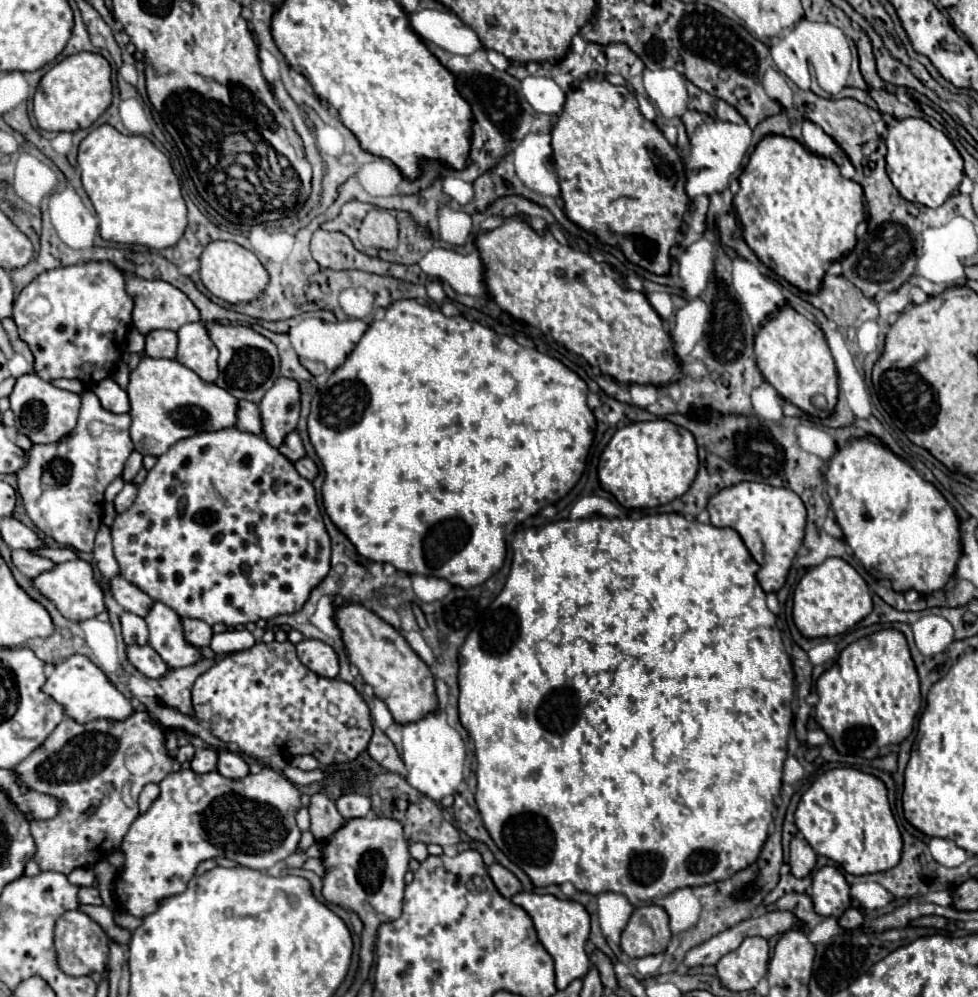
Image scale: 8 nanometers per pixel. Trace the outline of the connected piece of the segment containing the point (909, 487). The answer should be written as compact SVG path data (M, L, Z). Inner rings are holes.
M871 439L849 441L845 449L837 451L825 469L825 481L829 485L827 493L831 509L843 529L843 539L873 577L889 581L897 593L915 589L921 595L929 595L945 589L949 579L955 575L961 557L961 521L935 485L921 479L913 467L901 461L883 443Z

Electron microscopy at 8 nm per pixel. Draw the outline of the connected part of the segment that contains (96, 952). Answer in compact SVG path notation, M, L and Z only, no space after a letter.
M79 909L67 911L57 919L55 951L57 951L59 969L71 977L103 973L105 967L109 965L109 937L89 915L85 915Z

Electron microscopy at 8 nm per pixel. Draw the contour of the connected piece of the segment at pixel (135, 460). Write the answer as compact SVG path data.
M133 451L133 453L129 455L129 459L125 461L125 469L123 469L123 475L121 475L125 483L129 483L129 481L131 481L131 479L137 475L137 471L143 467L143 465L141 465L141 461L143 461L143 455L141 455L141 453Z

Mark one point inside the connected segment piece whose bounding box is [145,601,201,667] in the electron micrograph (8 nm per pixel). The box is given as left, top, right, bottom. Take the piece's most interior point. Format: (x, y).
(165, 636)

